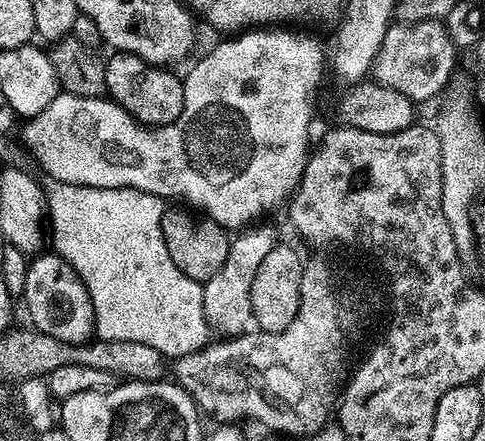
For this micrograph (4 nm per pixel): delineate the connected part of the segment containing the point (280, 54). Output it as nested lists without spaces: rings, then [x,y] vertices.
[[[261,29],[258,31],[245,31],[240,35],[230,36],[228,39],[221,39],[225,41],[221,41],[217,46],[214,47],[213,50],[210,51],[206,57],[201,57],[197,62],[193,65],[193,70],[190,71],[189,77],[187,76],[187,84],[185,87],[185,98],[183,99],[183,111],[179,115],[179,119],[175,119],[172,125],[158,125],[153,128],[146,127],[144,125],[140,125],[135,118],[132,117],[127,111],[123,111],[123,107],[119,107],[115,104],[115,102],[106,99],[104,96],[100,97],[77,97],[73,93],[67,93],[64,91],[58,92],[57,97],[55,99],[51,99],[51,103],[47,103],[47,107],[43,107],[43,111],[39,111],[39,115],[35,115],[34,117],[28,118],[24,122],[25,130],[22,131],[21,135],[19,134],[20,140],[23,142],[23,145],[26,149],[28,149],[29,153],[38,160],[41,164],[41,172],[45,177],[53,177],[54,182],[63,184],[63,185],[86,185],[87,187],[99,187],[100,189],[138,189],[139,191],[143,191],[144,193],[150,193],[151,195],[155,195],[156,197],[162,199],[170,199],[169,197],[182,197],[184,204],[186,206],[192,207],[194,210],[200,211],[205,214],[206,217],[210,217],[211,219],[215,219],[215,223],[219,223],[226,231],[241,231],[246,227],[252,226],[252,221],[256,219],[256,217],[261,217],[264,215],[268,209],[273,209],[277,204],[280,203],[281,200],[284,202],[286,198],[290,196],[296,190],[297,184],[301,181],[301,176],[303,175],[303,171],[305,170],[305,162],[308,161],[309,155],[311,152],[311,144],[309,145],[309,120],[313,117],[313,92],[317,89],[317,84],[321,81],[321,72],[324,69],[327,69],[327,53],[324,53],[321,50],[321,45],[319,42],[315,41],[311,37],[296,37],[293,33],[277,33],[281,31],[268,31],[265,29]]]

